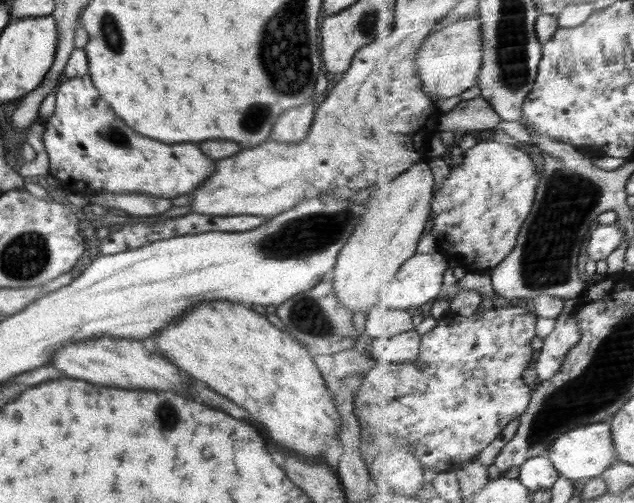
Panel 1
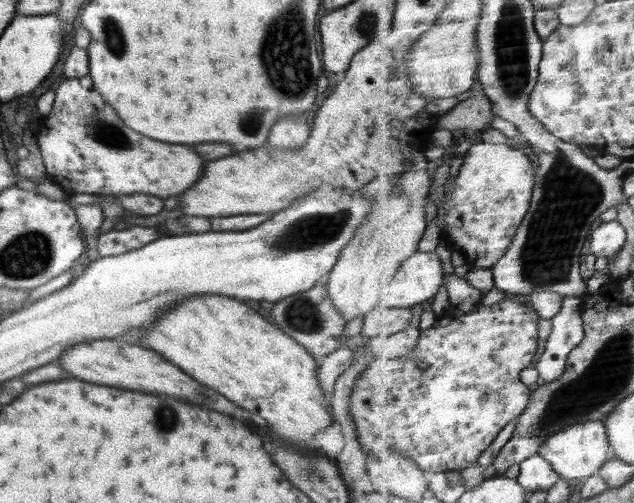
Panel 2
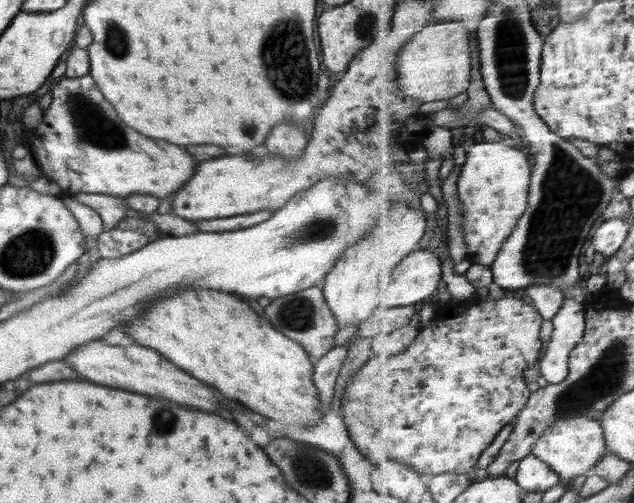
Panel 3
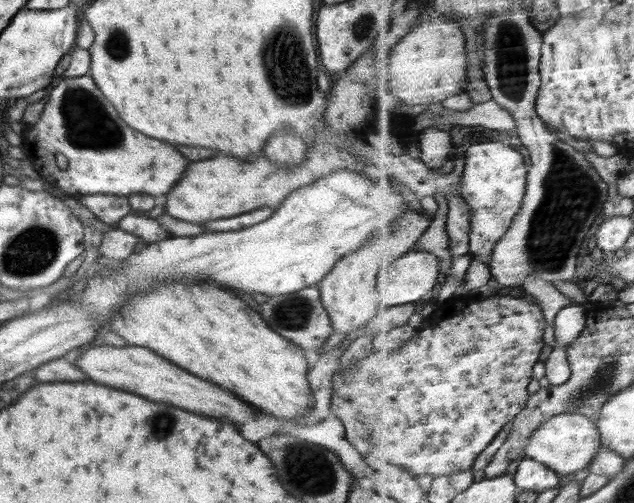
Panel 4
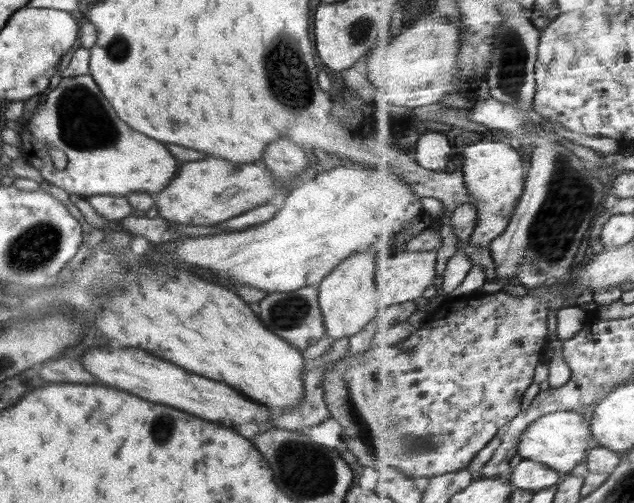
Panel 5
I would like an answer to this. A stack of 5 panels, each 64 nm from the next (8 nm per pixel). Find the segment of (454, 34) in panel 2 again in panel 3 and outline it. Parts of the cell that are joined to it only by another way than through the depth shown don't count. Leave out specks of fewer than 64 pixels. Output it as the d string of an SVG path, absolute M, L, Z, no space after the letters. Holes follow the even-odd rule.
M466 21L430 22L423 31L410 38L398 55L398 84L410 98L434 102L464 94L472 84L472 44L470 36L476 26Z

